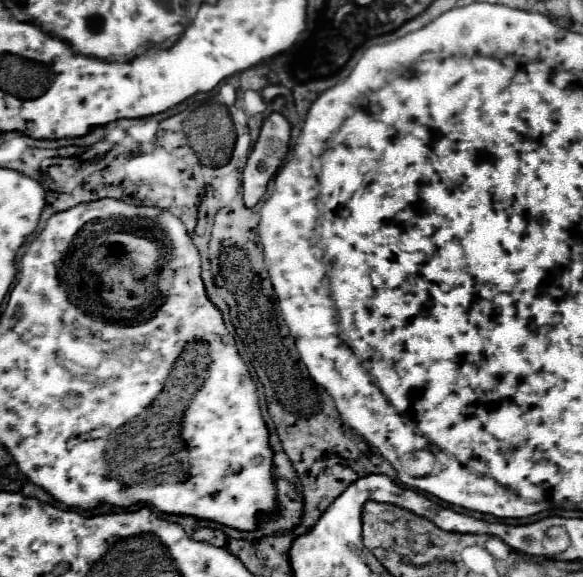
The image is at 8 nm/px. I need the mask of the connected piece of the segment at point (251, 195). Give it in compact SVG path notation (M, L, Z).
M279 112L267 114L259 140L243 170L243 196L245 204L253 208L265 194L269 180L281 166L289 150L289 122Z

